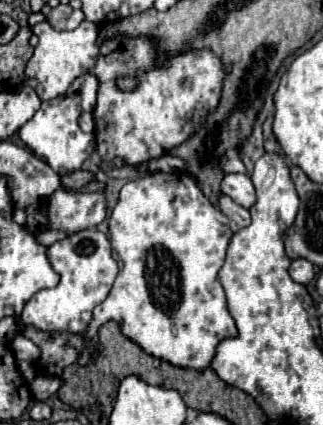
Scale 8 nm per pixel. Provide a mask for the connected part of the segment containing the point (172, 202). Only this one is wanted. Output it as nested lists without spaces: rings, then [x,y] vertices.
[[[152,172],[138,180],[126,182],[120,190],[118,204],[114,206],[110,216],[110,242],[114,260],[120,266],[120,274],[116,276],[108,298],[94,308],[94,318],[86,334],[76,336],[70,332],[62,332],[54,334],[54,338],[50,340],[48,334],[38,332],[32,326],[24,328],[22,332],[26,338],[40,346],[42,356],[38,364],[42,372],[62,376],[62,370],[76,362],[78,348],[84,342],[92,340],[98,332],[98,326],[108,320],[116,320],[122,328],[122,334],[138,342],[148,354],[154,354],[156,358],[166,358],[166,362],[174,366],[186,366],[196,370],[208,368],[218,342],[236,334],[234,320],[228,312],[224,288],[218,282],[218,270],[222,268],[222,262],[226,258],[230,234],[234,234],[230,228],[230,220],[210,204],[210,200],[196,186],[194,178],[190,178],[186,172]]]

